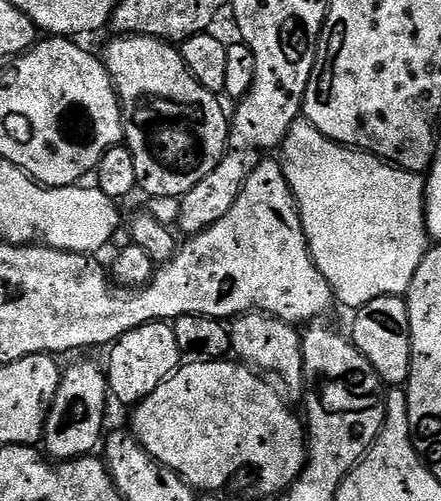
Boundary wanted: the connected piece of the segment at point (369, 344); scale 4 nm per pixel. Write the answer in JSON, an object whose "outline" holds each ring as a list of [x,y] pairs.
{"outline":[[[399,296],[378,298],[362,306],[354,318],[355,323],[349,329],[351,341],[388,387],[402,387],[411,374],[411,329],[406,301]]]}

